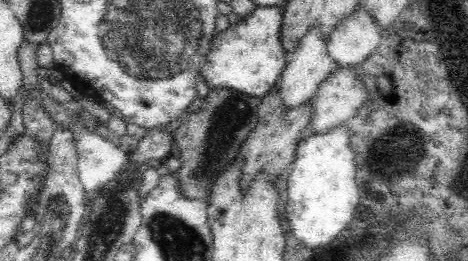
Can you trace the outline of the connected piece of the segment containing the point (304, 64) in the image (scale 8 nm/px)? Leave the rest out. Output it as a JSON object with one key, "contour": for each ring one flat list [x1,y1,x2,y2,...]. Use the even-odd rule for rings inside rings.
{"contour":[[319,27,310,28,304,38,300,40,300,44,297,44,296,50,287,53,285,58,284,70,276,86,279,97,284,104,284,110,301,108,302,105,308,104,315,98,318,88,328,78,328,74,334,66,334,61,327,53,327,45,319,34]]}

